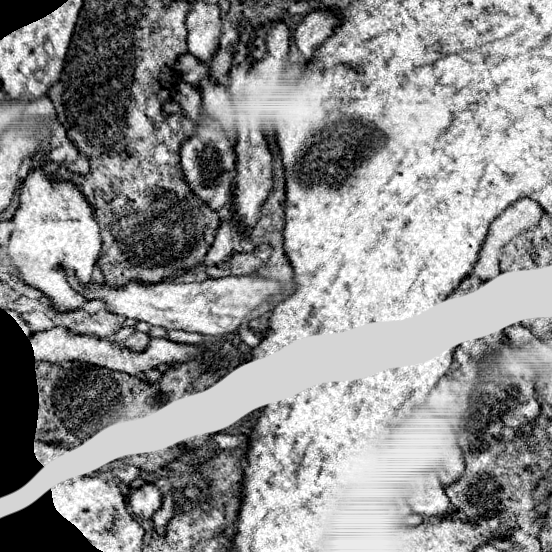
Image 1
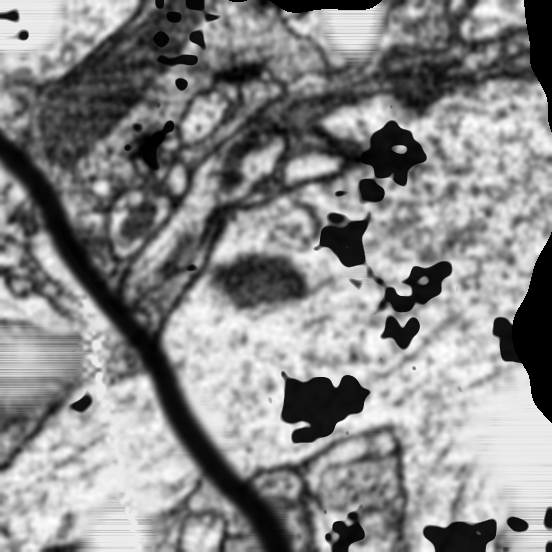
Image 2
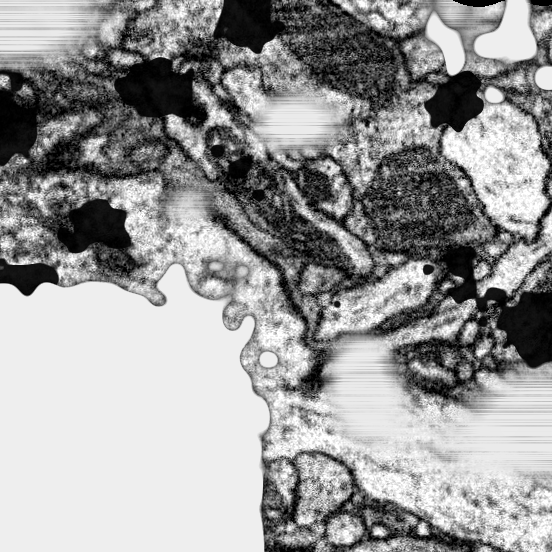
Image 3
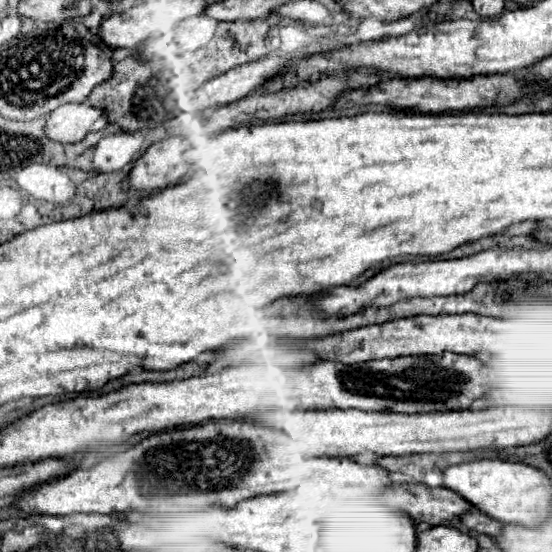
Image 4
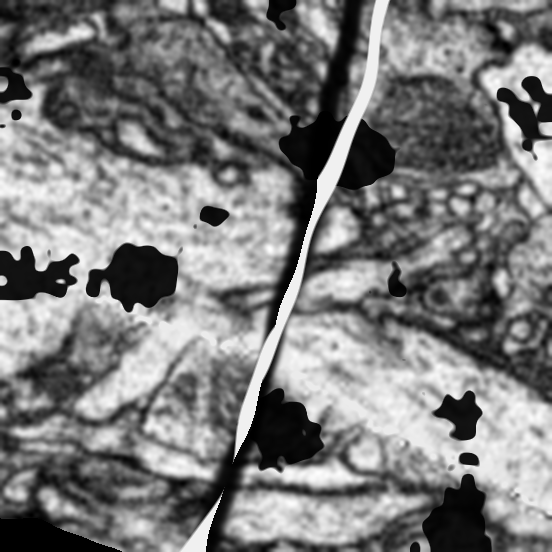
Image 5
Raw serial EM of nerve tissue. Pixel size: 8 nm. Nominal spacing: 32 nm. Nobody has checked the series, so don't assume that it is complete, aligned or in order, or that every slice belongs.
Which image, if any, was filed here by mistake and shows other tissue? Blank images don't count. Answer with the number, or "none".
4

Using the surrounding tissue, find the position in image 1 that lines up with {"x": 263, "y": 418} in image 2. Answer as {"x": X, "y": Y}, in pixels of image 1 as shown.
{"x": 418, "y": 249}

